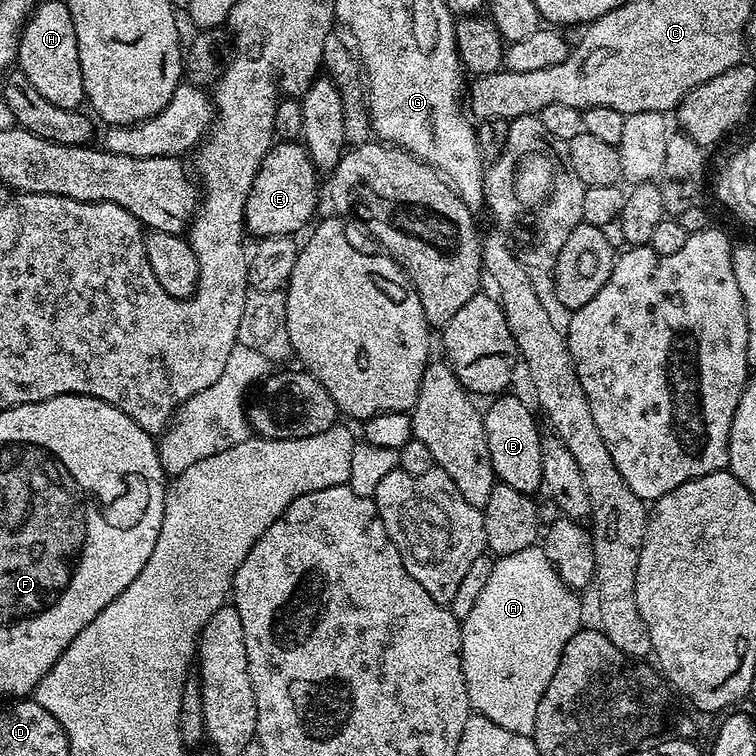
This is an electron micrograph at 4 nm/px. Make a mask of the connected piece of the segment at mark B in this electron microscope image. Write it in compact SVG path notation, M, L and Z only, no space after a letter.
M508 395L495 397L489 403L492 405L488 409L485 407L482 412L490 462L499 483L514 486L514 490L536 494L541 491L542 482L542 432L536 429L536 420L531 410L518 397Z

